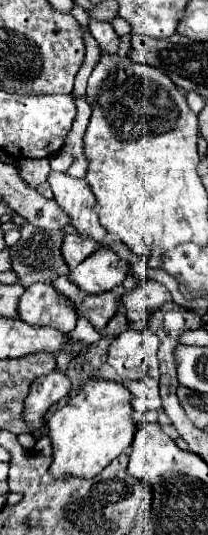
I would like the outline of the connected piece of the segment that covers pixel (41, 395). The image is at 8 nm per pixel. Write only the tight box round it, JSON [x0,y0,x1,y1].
[23,370,71,438]

